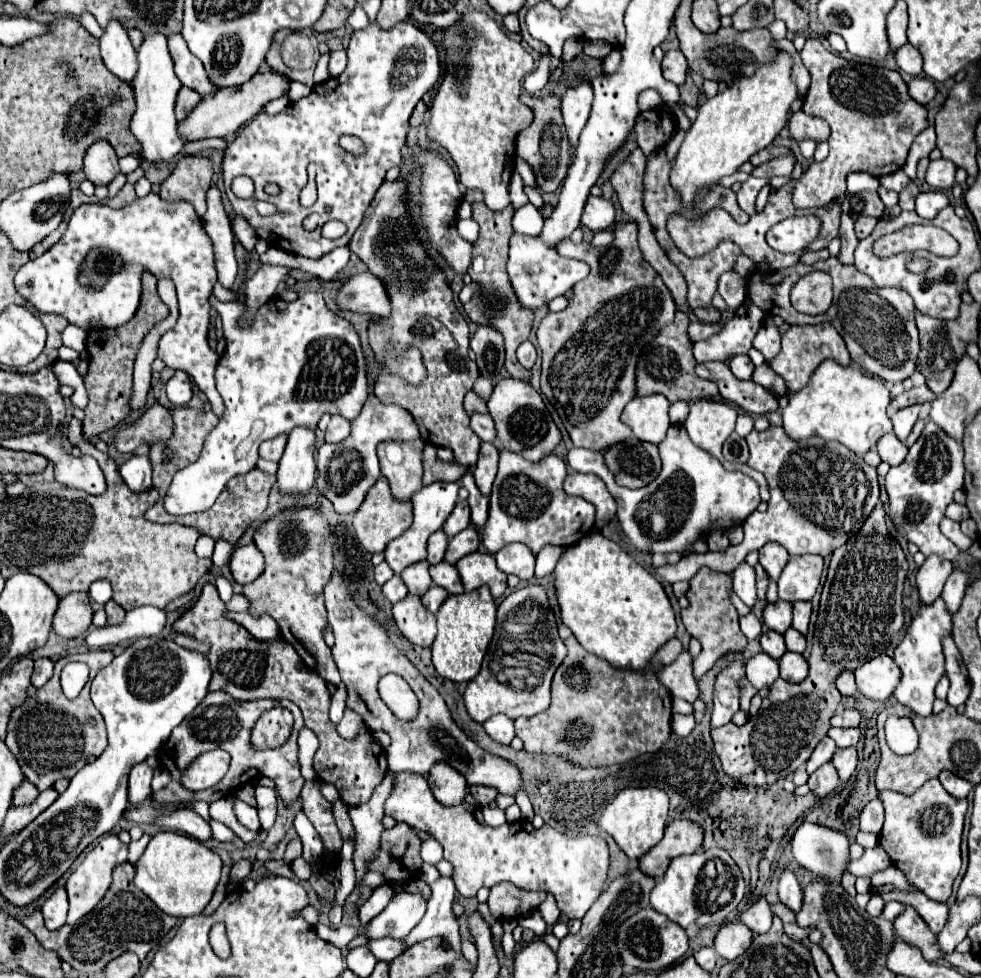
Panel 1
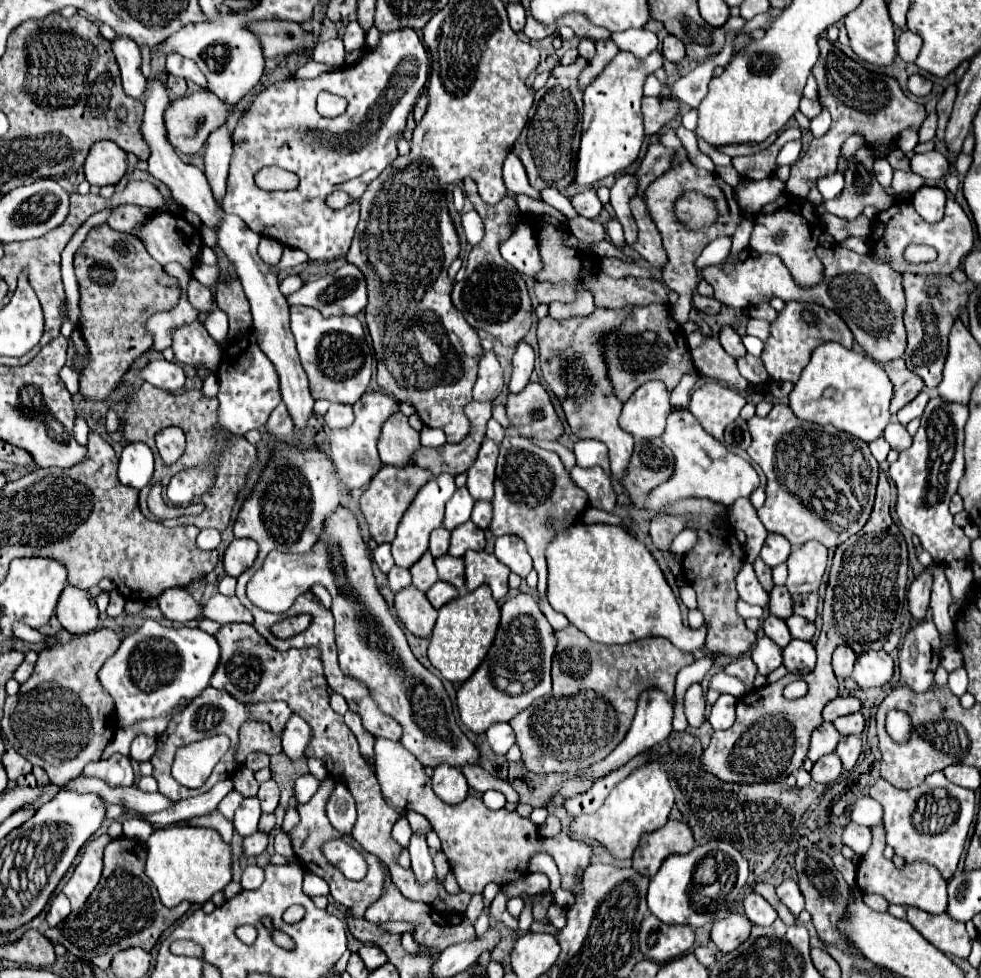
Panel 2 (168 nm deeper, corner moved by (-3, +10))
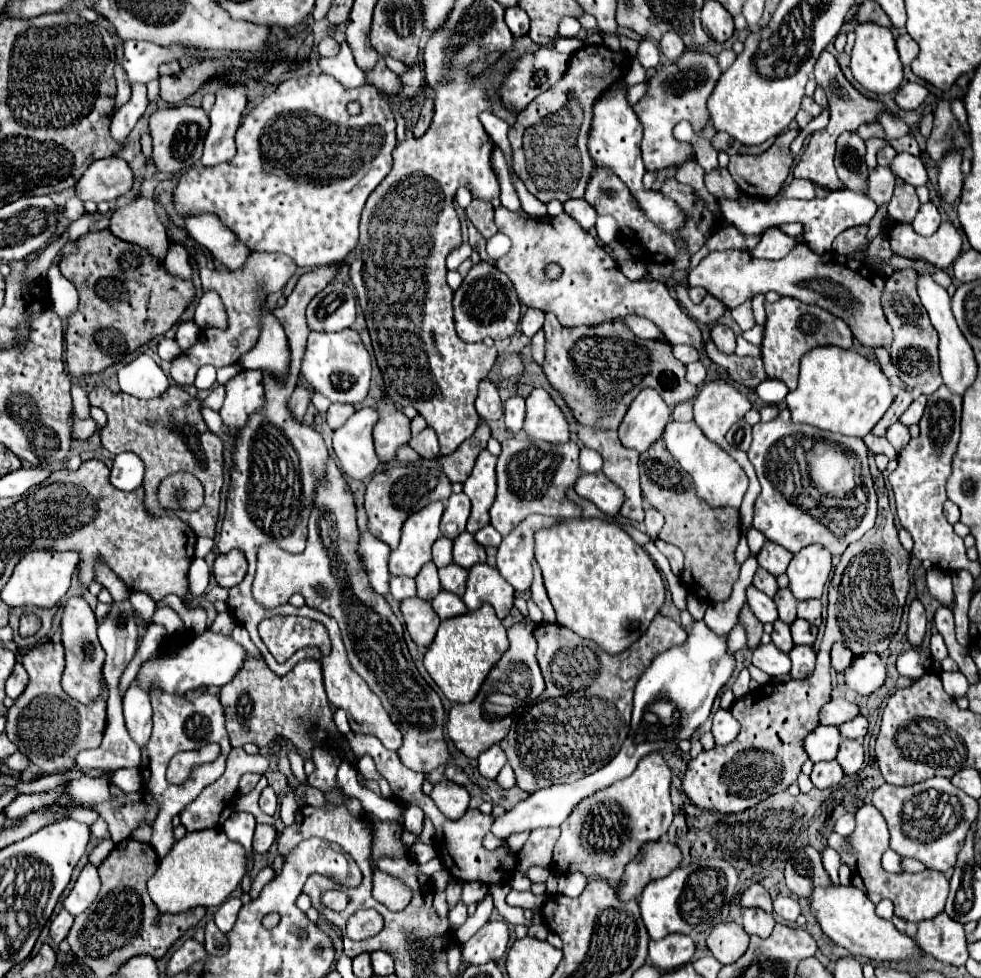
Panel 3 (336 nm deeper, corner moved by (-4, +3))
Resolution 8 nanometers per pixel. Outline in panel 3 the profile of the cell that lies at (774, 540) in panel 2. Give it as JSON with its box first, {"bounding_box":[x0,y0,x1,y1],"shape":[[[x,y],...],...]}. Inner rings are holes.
{"bounding_box":[756,541,792,577],"shape":[[[770,541],[764,543],[764,547],[760,549],[760,553],[756,555],[758,559],[758,565],[764,567],[768,573],[772,573],[774,577],[782,575],[786,569],[788,569],[788,563],[792,559],[792,553],[782,549],[780,545],[774,545]]]}

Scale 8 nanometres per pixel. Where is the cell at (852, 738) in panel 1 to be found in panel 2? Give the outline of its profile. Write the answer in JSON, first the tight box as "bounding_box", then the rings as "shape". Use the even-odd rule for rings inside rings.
{"bounding_box":[833,712,865,736],"shape":[[[857,712],[857,714],[849,714],[849,716],[841,716],[841,718],[833,720],[833,726],[843,736],[849,736],[849,734],[859,736],[863,732],[863,728],[865,728],[865,720],[863,720],[863,714]]]}

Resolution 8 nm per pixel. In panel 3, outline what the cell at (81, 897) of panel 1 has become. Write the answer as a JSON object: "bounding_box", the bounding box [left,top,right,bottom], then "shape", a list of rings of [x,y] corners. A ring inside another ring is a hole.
{"bounding_box":[64,865,100,915],"shape":[[[86,865],[76,881],[76,885],[72,887],[72,891],[68,893],[68,897],[64,899],[64,909],[70,911],[72,915],[80,915],[84,909],[90,907],[90,903],[94,903],[96,895],[100,891],[100,879],[98,879],[98,871],[94,865]]]}

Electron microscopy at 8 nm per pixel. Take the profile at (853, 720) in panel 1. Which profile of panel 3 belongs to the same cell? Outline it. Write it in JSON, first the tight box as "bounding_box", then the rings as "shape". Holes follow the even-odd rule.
{"bounding_box":[820,699,858,725],"shape":[[[832,699],[824,705],[824,709],[820,711],[820,723],[822,725],[842,725],[850,719],[854,719],[858,715],[858,705],[850,703],[846,699]]]}

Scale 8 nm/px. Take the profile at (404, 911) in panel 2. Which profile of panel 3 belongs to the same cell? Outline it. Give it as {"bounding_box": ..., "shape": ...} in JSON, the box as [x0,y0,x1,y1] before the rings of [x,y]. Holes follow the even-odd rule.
{"bounding_box":[348,911,384,941],"shape":[[[358,911],[348,919],[348,937],[354,941],[362,941],[374,937],[383,927],[384,919],[376,911]]]}

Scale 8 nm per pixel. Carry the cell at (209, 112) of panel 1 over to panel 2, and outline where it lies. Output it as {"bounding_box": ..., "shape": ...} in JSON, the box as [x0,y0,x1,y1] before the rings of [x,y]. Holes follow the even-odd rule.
{"bounding_box":[165,90,235,154],"shape":[[[197,90],[189,96],[177,98],[171,102],[171,106],[165,112],[169,142],[175,146],[177,152],[195,154],[201,150],[201,146],[209,138],[209,134],[227,122],[227,118],[233,114],[233,110],[235,110],[235,106],[225,106],[225,102],[221,102],[211,90]]]}

